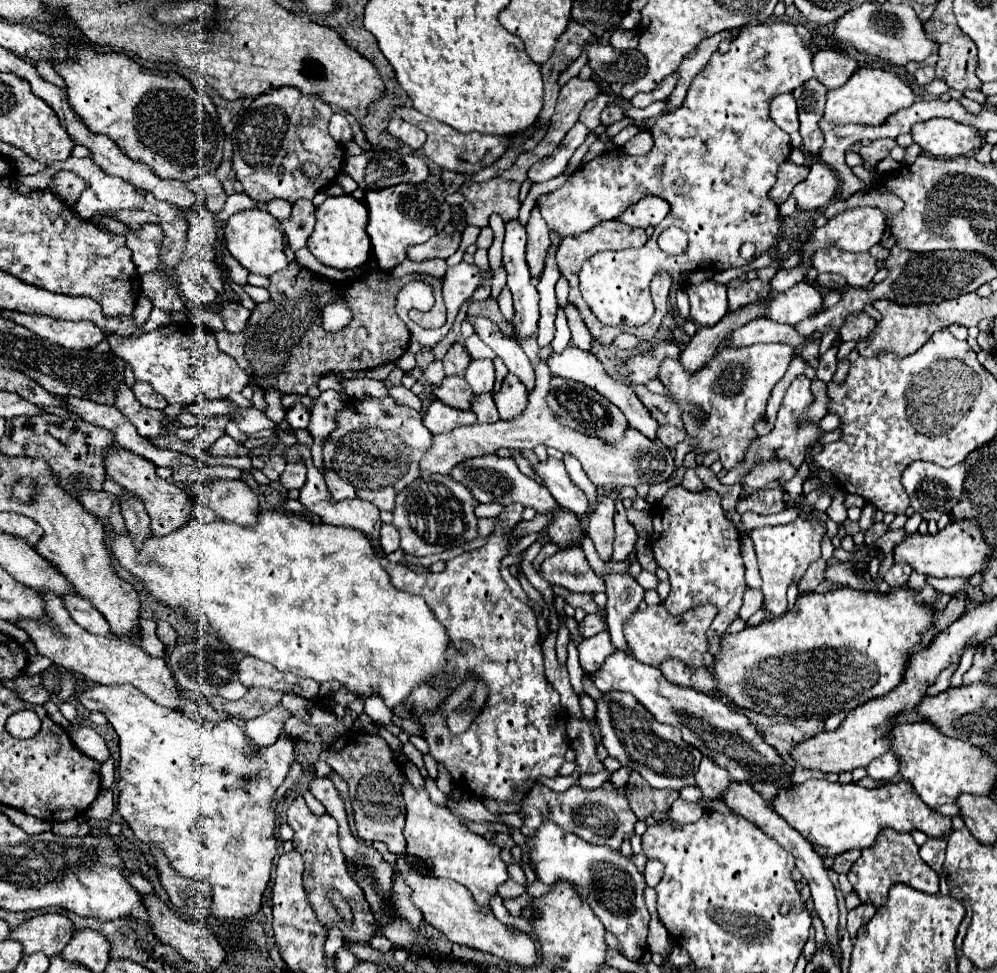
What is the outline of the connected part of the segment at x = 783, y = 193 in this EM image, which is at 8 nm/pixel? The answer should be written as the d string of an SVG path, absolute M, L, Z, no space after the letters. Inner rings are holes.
M785 160L783 164L779 164L779 172L777 172L777 182L775 186L769 190L769 198L777 204L785 202L791 194L791 190L803 182L809 174L809 168L807 166L797 166L793 164L791 160Z

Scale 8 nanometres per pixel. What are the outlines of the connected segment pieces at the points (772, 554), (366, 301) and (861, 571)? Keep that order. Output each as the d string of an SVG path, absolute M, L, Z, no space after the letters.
M797 518L795 522L783 524L783 526L765 526L765 528L755 528L747 532L755 546L757 554L757 564L761 570L761 592L765 596L765 608L773 616L781 616L787 612L787 588L791 582L799 582L811 562L815 562L821 556L821 538L825 534L825 520L815 518L815 520L805 520Z
M293 260L283 272L269 276L269 300L251 310L247 328L239 334L215 332L217 344L257 386L275 386L283 394L307 394L319 382L319 374L371 370L379 364L395 362L407 352L409 330L393 308L395 294L403 284L405 278L393 280L381 268L369 270L357 280L343 282L339 296L345 296L351 308L351 322L339 332L327 332L321 326L321 310L331 300L333 282L315 278L313 272Z
M889 530L883 538L871 546L861 546L853 552L853 558L843 564L831 564L823 572L825 582L861 592L877 592L883 582L883 574L893 566L893 548L905 540L905 530Z

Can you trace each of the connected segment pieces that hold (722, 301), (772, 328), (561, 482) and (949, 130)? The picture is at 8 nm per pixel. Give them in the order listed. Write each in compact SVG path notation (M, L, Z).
M711 278L687 286L691 310L689 318L697 326L715 326L727 314L727 288Z
M755 318L749 324L737 328L731 336L729 346L741 348L741 346L753 346L753 344L769 344L769 342L783 342L793 348L805 344L805 338L795 332L793 326L787 324L771 324L771 320Z
M549 456L545 462L539 462L535 466L535 472L541 478L541 482L547 486L547 490L553 494L553 498L563 508L575 512L577 516L585 516L585 512L587 512L585 492L579 490L571 482L571 478L565 470L565 464L561 460L555 460L555 458Z
M931 118L927 122L913 124L911 136L923 152L937 158L967 156L981 148L979 130L951 118Z

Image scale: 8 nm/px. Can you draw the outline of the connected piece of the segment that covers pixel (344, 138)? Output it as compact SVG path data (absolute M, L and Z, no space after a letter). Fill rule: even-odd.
M333 114L331 120L329 120L329 134L335 142L339 144L345 144L349 140L353 140L353 132L351 132L351 126L347 122L347 118L343 114Z

